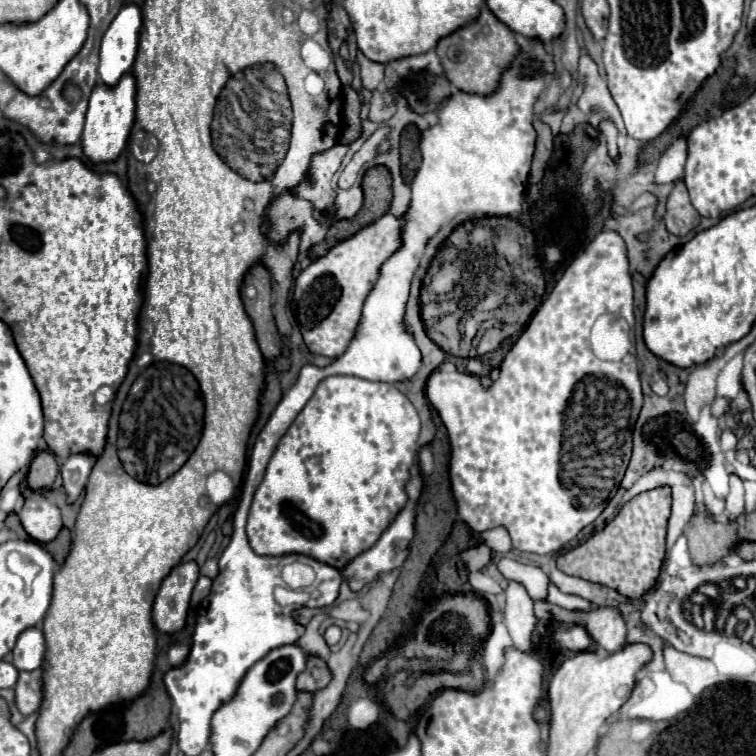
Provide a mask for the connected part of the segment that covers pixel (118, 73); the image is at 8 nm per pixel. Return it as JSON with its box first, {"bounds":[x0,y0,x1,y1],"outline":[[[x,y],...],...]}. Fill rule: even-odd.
{"bounds":[98,3,142,85],"outline":[[[128,3],[120,9],[112,25],[102,37],[98,75],[104,85],[116,85],[128,73],[136,59],[138,35],[142,27],[142,11],[138,5]]]}

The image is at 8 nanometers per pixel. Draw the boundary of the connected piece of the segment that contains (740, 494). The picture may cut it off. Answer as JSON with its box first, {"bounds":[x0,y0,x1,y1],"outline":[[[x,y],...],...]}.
{"bounds":[726,475,744,521],"outline":[[[730,475],[730,493],[726,497],[726,513],[730,521],[736,521],[744,513],[744,485],[738,475]]]}

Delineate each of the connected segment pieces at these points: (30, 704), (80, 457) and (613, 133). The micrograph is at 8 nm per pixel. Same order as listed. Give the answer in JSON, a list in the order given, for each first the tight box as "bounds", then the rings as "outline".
[{"bounds":[16,669,42,715],"outline":[[[42,669],[28,671],[28,673],[20,671],[18,683],[16,683],[16,705],[24,715],[32,715],[34,711],[40,709],[40,705],[42,705]]]},{"bounds":[62,453,94,501],"outline":[[[76,453],[66,459],[62,465],[62,479],[64,479],[64,489],[68,493],[68,501],[74,501],[82,489],[86,487],[88,475],[92,471],[94,457],[88,453]]]},{"bounds":[600,119,618,157],"outline":[[[604,119],[604,121],[600,123],[600,131],[602,131],[602,135],[604,135],[606,143],[608,143],[608,151],[610,151],[610,155],[612,155],[612,157],[616,157],[616,155],[618,155],[618,147],[616,147],[618,129],[616,129],[616,125],[614,125],[612,121]]]}]

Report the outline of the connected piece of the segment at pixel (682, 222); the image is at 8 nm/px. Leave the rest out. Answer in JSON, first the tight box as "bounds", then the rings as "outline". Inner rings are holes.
{"bounds":[664,181,700,237],"outline":[[[678,181],[672,193],[668,195],[664,223],[666,223],[666,231],[670,231],[676,237],[684,237],[700,223],[700,213],[692,207],[684,181]]]}

